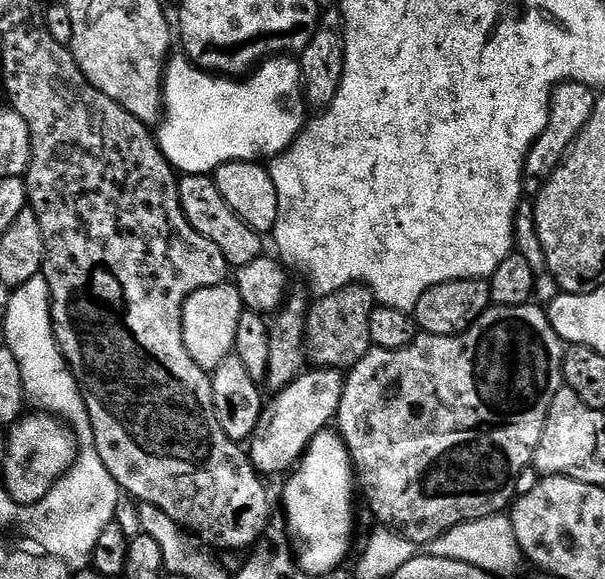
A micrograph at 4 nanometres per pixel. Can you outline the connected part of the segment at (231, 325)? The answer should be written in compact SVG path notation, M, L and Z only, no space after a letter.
M232 284L198 288L185 300L182 312L182 336L186 352L190 352L198 368L211 372L218 369L225 360L233 357L238 320L244 313L246 313L244 301Z

